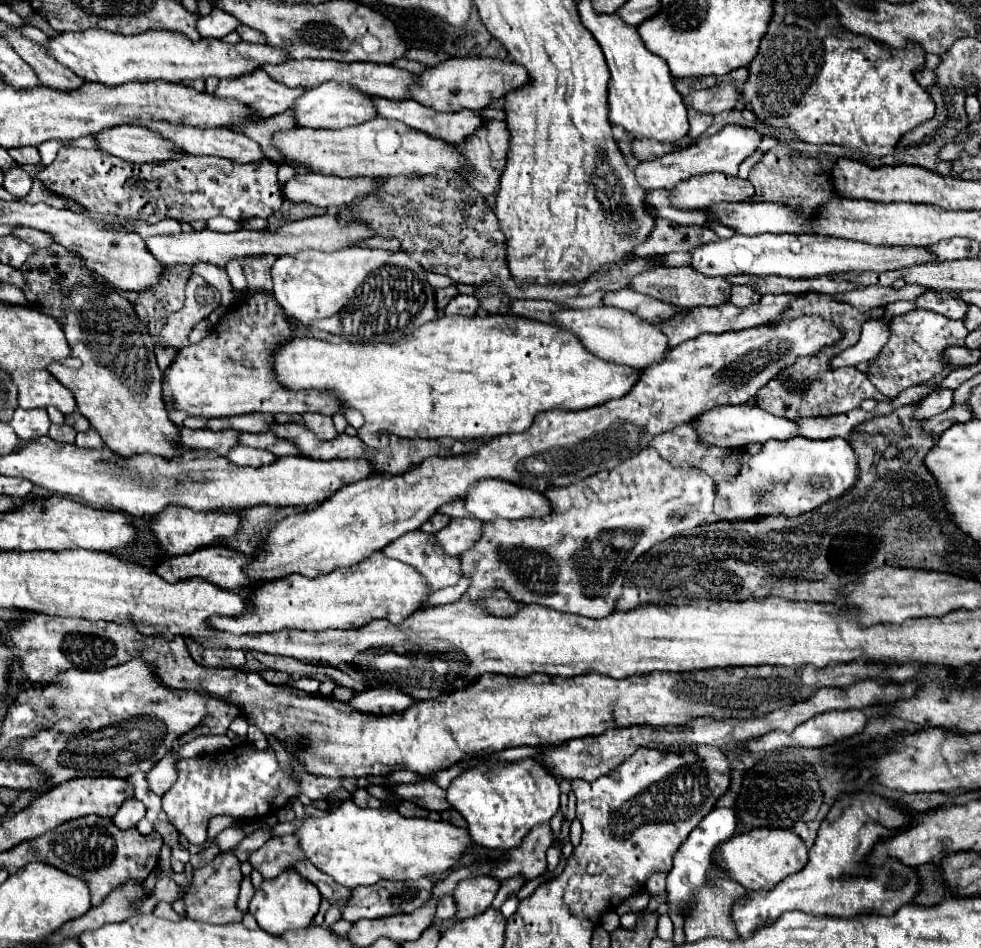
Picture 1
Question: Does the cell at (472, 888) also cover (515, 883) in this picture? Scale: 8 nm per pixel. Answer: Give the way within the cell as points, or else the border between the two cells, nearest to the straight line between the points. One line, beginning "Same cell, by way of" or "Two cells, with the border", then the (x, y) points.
Two cells, with the border (492, 906), (493, 899), (495, 898), (495, 895), (497, 894), (499, 887), (501, 886), (501, 882)

